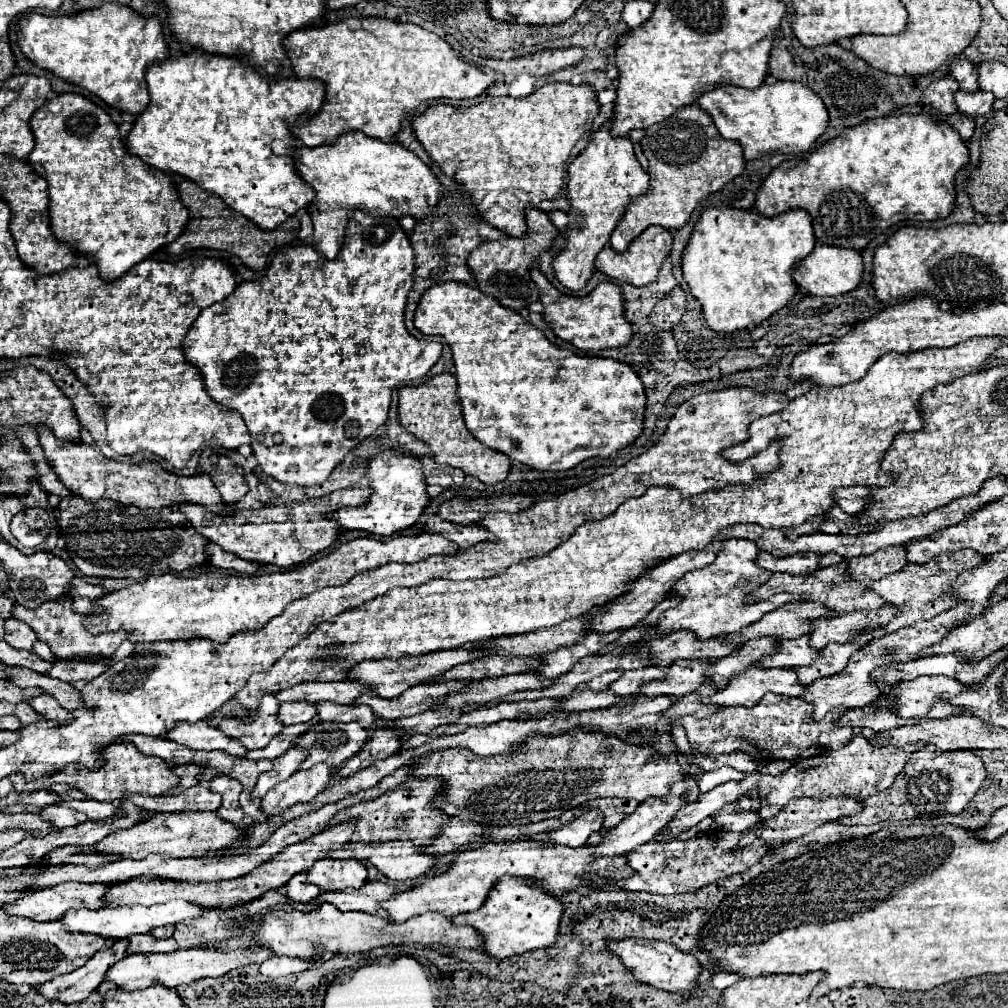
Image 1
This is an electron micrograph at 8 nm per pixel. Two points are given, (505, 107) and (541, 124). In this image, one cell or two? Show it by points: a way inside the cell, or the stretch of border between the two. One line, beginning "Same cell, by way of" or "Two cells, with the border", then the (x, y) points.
Same cell, by way of (519, 121)

